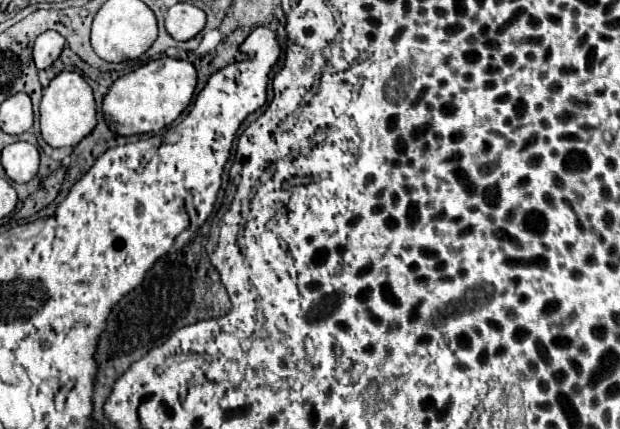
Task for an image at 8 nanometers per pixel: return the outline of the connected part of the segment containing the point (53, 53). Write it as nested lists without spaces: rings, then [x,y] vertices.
[[[45,31],[45,33],[41,33],[37,37],[37,41],[35,41],[35,47],[33,47],[35,65],[39,69],[49,67],[59,57],[63,45],[65,45],[65,39],[57,31]]]

